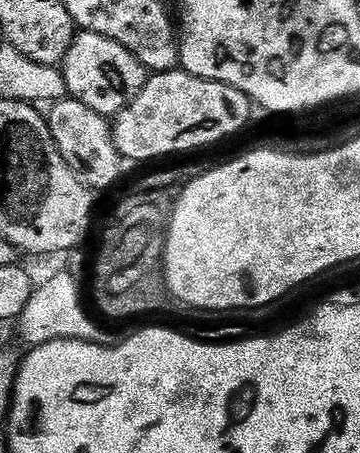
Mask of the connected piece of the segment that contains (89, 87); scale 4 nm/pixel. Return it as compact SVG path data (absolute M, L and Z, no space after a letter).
M77 31L62 61L64 84L71 99L90 106L98 114L115 118L137 99L144 88L146 69L118 42L96 33Z

